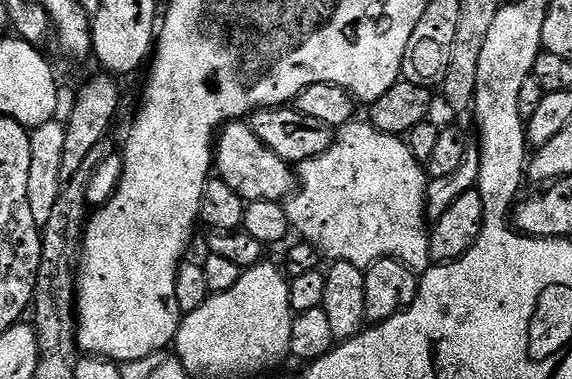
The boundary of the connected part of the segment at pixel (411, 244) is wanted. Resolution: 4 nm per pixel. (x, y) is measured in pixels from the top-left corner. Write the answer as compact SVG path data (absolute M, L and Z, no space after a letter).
M353 119L347 125L339 126L332 145L322 155L311 157L309 161L301 161L298 165L298 188L292 196L287 198L288 223L293 230L301 233L300 237L305 242L319 249L325 258L332 261L345 261L354 263L354 267L365 270L375 261L392 257L402 262L409 270L417 275L422 275L425 270L431 268L432 260L429 255L429 230L427 221L427 182L428 177L425 168L420 164L410 151L407 142L395 134L378 132L371 123L364 125L359 119Z

